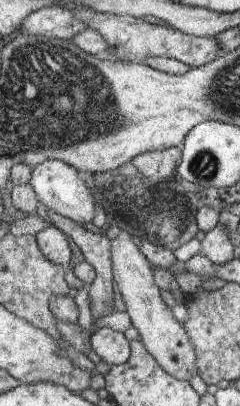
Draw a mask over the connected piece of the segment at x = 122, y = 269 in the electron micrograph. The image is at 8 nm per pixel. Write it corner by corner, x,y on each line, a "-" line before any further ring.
124,234
116,237
112,243
112,264
114,279
126,304
131,322
138,330
139,338
146,345
149,353
167,373
179,380
191,382
199,374
196,365
196,351
190,341
185,324
179,323
171,307
163,301
161,289
153,277
153,265
133,240

